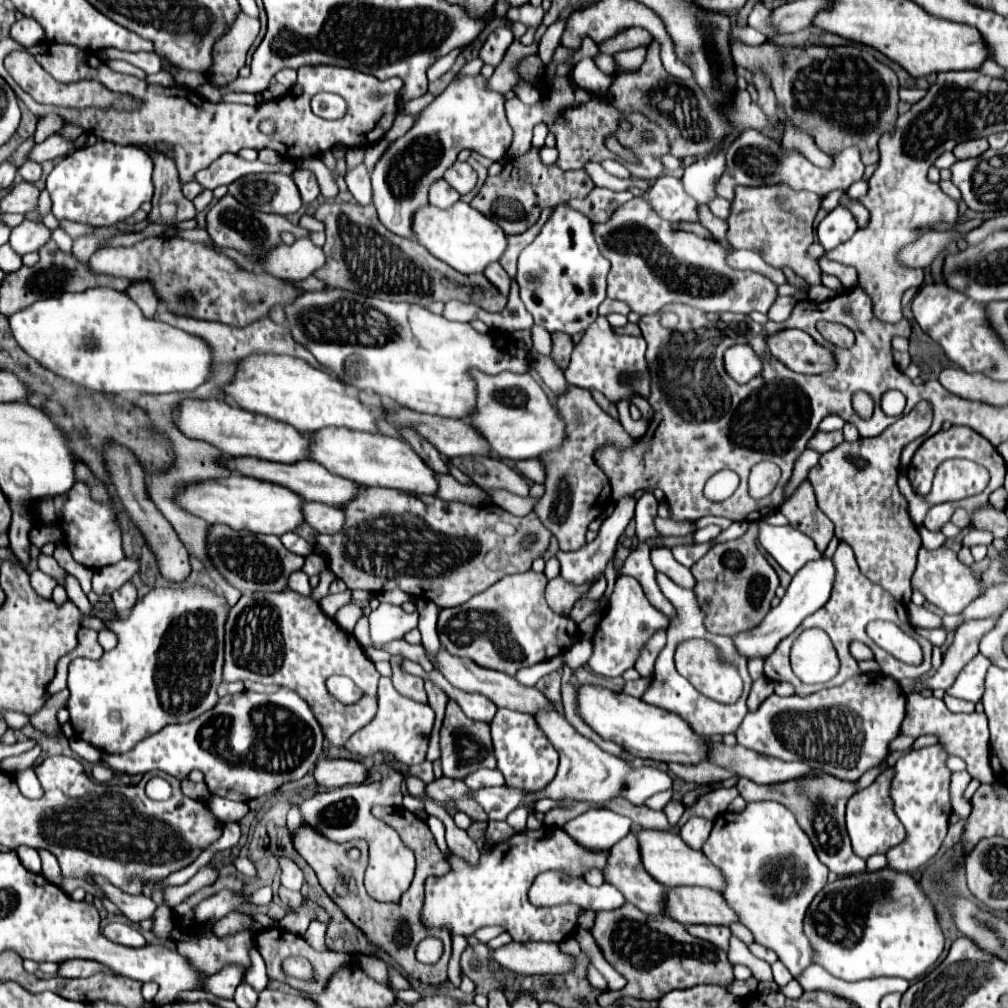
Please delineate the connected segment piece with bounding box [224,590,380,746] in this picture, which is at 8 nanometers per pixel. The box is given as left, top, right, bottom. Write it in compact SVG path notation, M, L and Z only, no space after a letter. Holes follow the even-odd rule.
M244 592L228 612L224 656L224 680L228 682L252 680L296 690L310 704L316 720L324 728L324 736L334 746L344 746L354 732L376 716L376 686L380 674L372 660L352 634L322 612L318 602L298 596L298 592ZM332 674L352 678L362 690L362 698L348 706L340 704L328 694L324 684Z

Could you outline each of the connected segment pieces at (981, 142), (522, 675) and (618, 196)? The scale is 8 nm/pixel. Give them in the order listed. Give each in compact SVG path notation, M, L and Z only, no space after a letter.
M978 138L978 140L968 140L958 144L952 152L956 156L956 160L968 160L968 158L976 158L980 154L984 154L988 150L988 142L986 138Z
M562 654L562 656L554 656L554 658L546 660L546 662L540 662L540 664L530 666L530 668L522 668L522 672L518 672L516 678L518 678L522 684L526 684L526 686L534 686L542 676L546 676L546 674L550 674L552 670L560 668L562 662L568 662L566 654Z
M594 188L588 194L588 198L584 198L584 200L570 200L568 204L572 208L576 208L578 212L582 212L584 216L588 216L588 220L592 224L602 224L602 222L608 222L612 218L616 208L620 208L622 204L626 204L632 198L634 196L632 196L630 190L612 192L612 190L606 190L606 188Z

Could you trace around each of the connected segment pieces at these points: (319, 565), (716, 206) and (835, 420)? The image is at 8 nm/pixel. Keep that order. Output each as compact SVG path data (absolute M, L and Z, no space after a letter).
M310 554L310 556L306 556L306 564L304 564L302 570L304 570L308 576L316 576L316 574L320 574L324 568L326 568L326 560L324 560L322 556Z
M716 198L716 200L712 200L712 202L708 204L708 208L712 210L714 216L718 216L718 218L722 218L722 220L728 220L728 216L730 216L730 202L728 202L728 200Z
M826 416L826 418L822 420L822 424L820 424L820 430L824 430L824 432L834 432L834 430L842 430L844 424L846 424L846 422L844 422L840 416Z

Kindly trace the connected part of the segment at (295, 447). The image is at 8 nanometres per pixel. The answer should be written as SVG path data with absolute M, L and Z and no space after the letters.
M184 400L180 408L180 418L176 422L188 438L206 440L232 458L254 456L280 464L296 464L302 460L310 460L312 438L308 434L298 432L286 422L278 422L260 414L252 414L244 408L230 406L224 400Z

